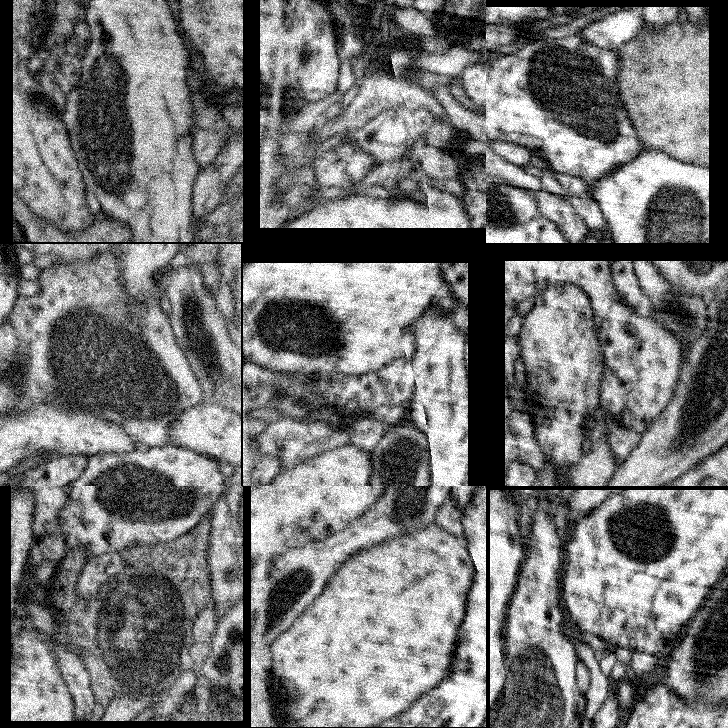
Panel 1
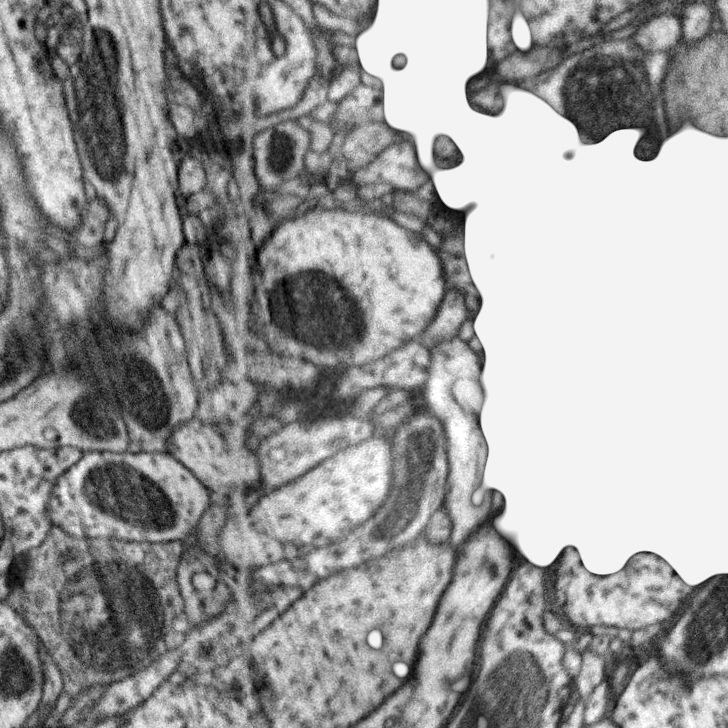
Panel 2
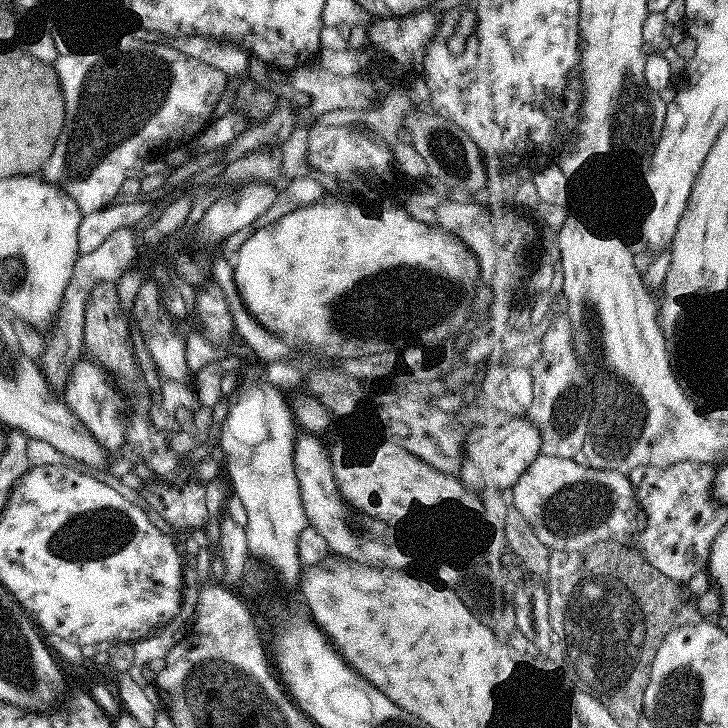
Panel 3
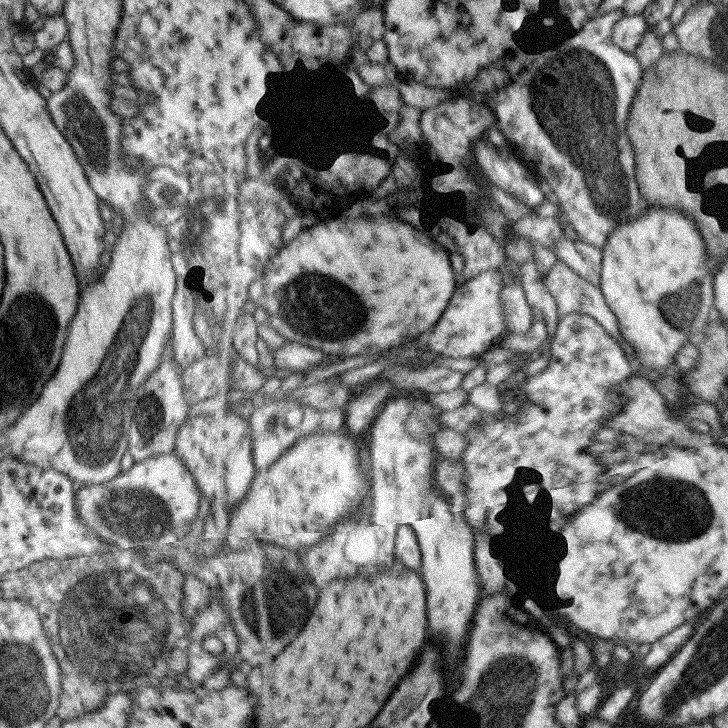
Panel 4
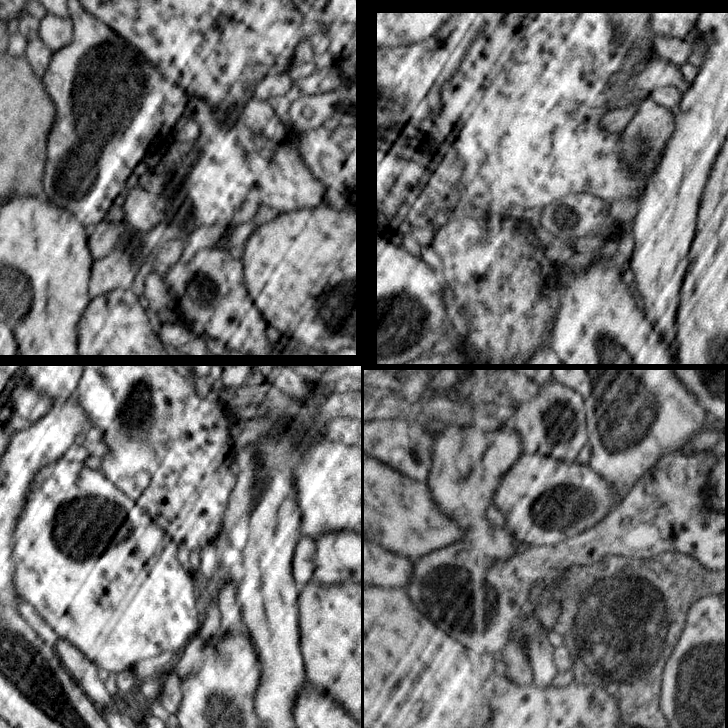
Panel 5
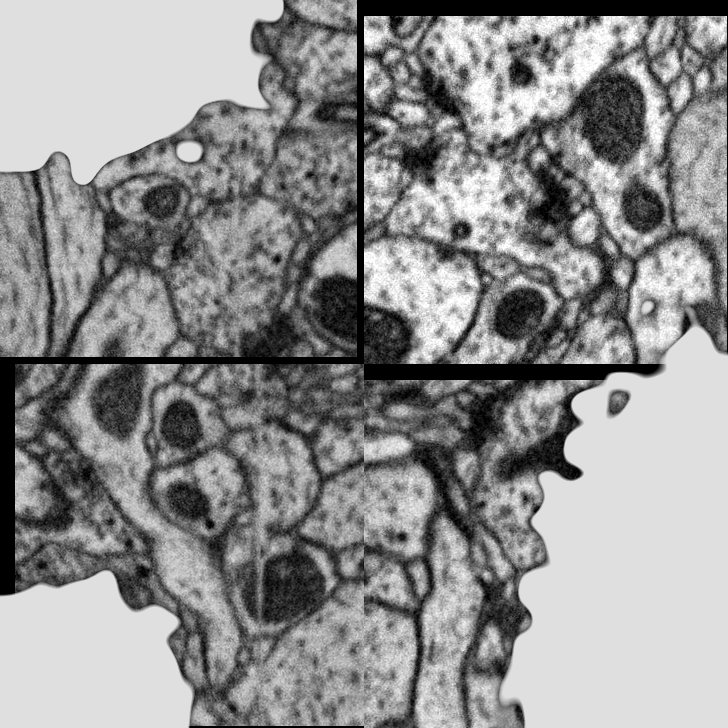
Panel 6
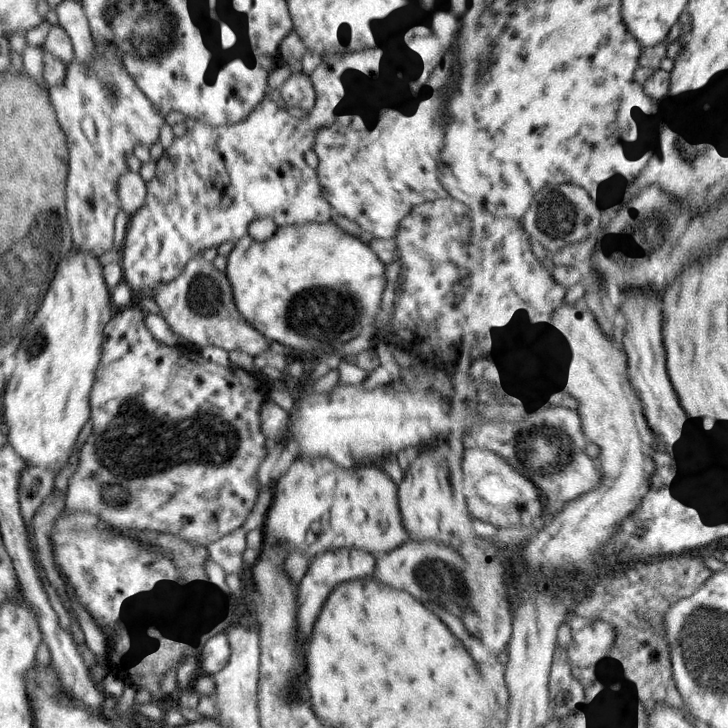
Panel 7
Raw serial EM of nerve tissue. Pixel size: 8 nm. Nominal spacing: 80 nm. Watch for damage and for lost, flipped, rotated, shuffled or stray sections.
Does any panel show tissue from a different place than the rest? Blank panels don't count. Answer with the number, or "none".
none

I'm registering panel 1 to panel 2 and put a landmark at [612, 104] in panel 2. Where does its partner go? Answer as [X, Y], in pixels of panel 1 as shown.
[576, 96]

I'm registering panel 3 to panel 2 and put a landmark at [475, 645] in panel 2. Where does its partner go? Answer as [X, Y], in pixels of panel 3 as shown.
[260, 640]

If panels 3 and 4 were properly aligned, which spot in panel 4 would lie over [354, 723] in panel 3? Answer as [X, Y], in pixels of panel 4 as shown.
[405, 724]

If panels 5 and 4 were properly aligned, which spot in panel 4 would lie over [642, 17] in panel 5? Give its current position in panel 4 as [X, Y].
[79, 5]

